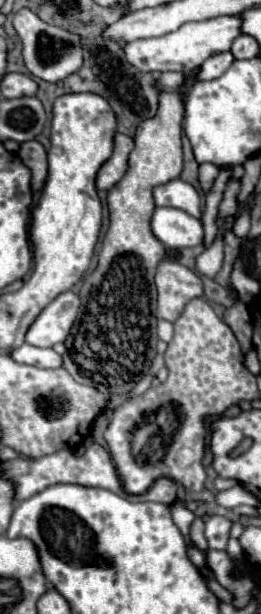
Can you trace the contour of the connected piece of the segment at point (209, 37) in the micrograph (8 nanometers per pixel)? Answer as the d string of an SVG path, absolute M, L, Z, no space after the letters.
M220 16L204 22L186 22L176 32L164 34L160 38L134 40L124 46L126 60L142 72L190 72L200 66L206 58L230 50L234 38L240 36L240 16Z

